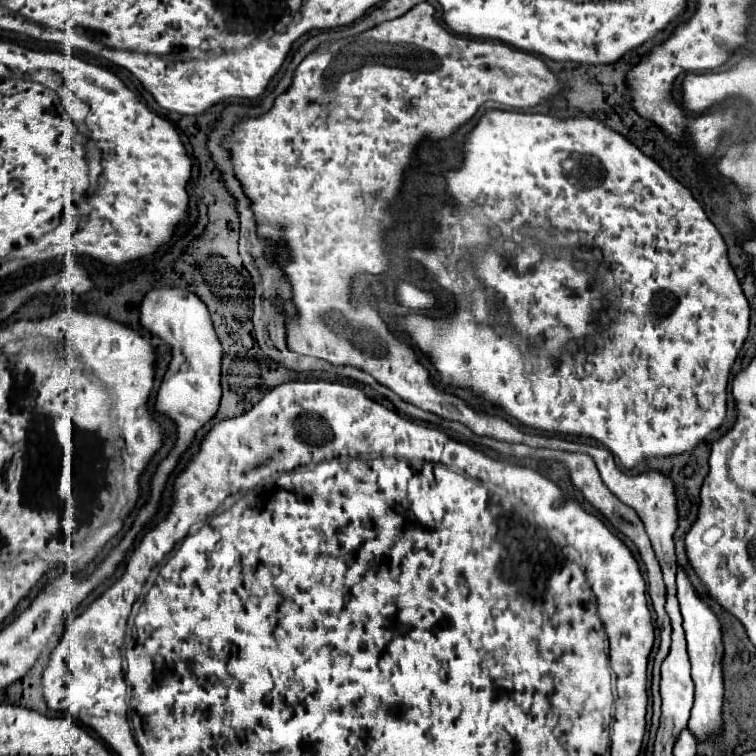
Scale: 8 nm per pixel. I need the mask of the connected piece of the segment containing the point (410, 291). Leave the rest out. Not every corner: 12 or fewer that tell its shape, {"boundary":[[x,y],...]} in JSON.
{"boundary":[[410,283],[398,285],[398,301],[408,309],[430,309],[434,297]]}

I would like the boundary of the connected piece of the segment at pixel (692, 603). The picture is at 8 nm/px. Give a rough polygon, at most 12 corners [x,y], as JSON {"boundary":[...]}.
{"boundary":[[678,569],[696,701],[688,729],[722,727],[720,621]]}

